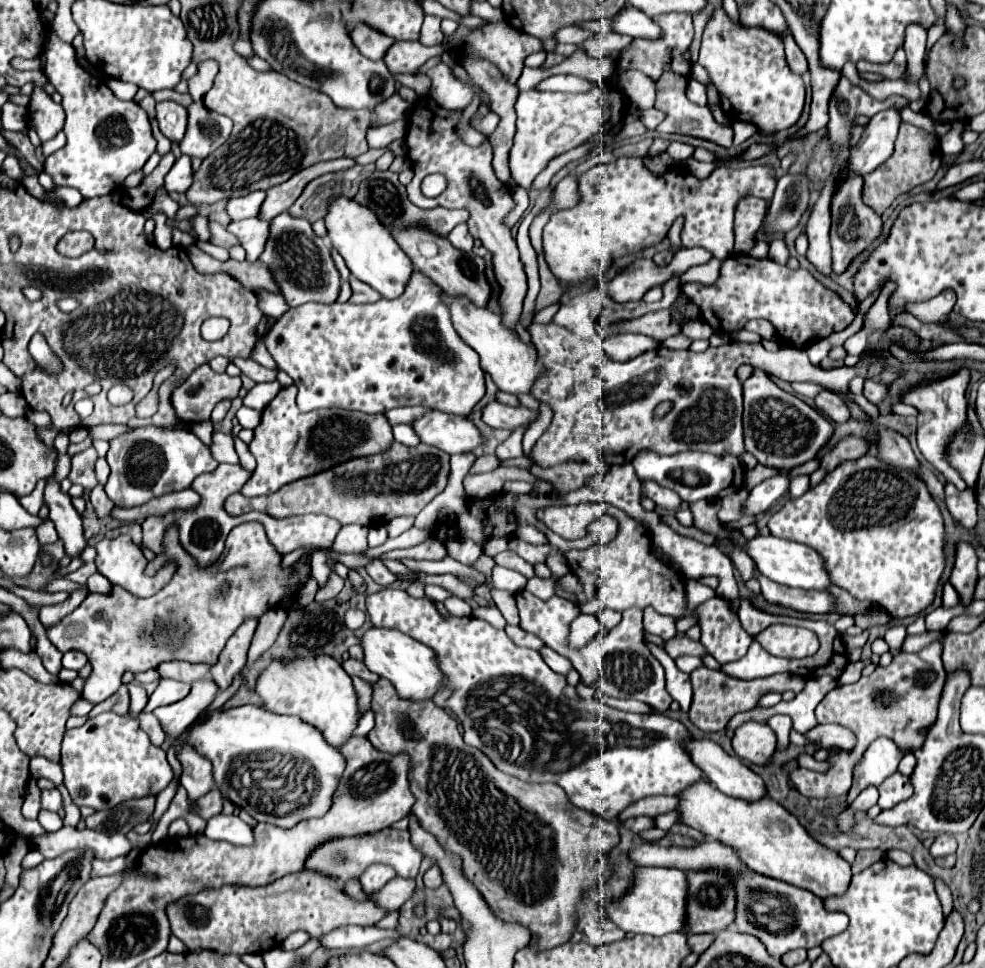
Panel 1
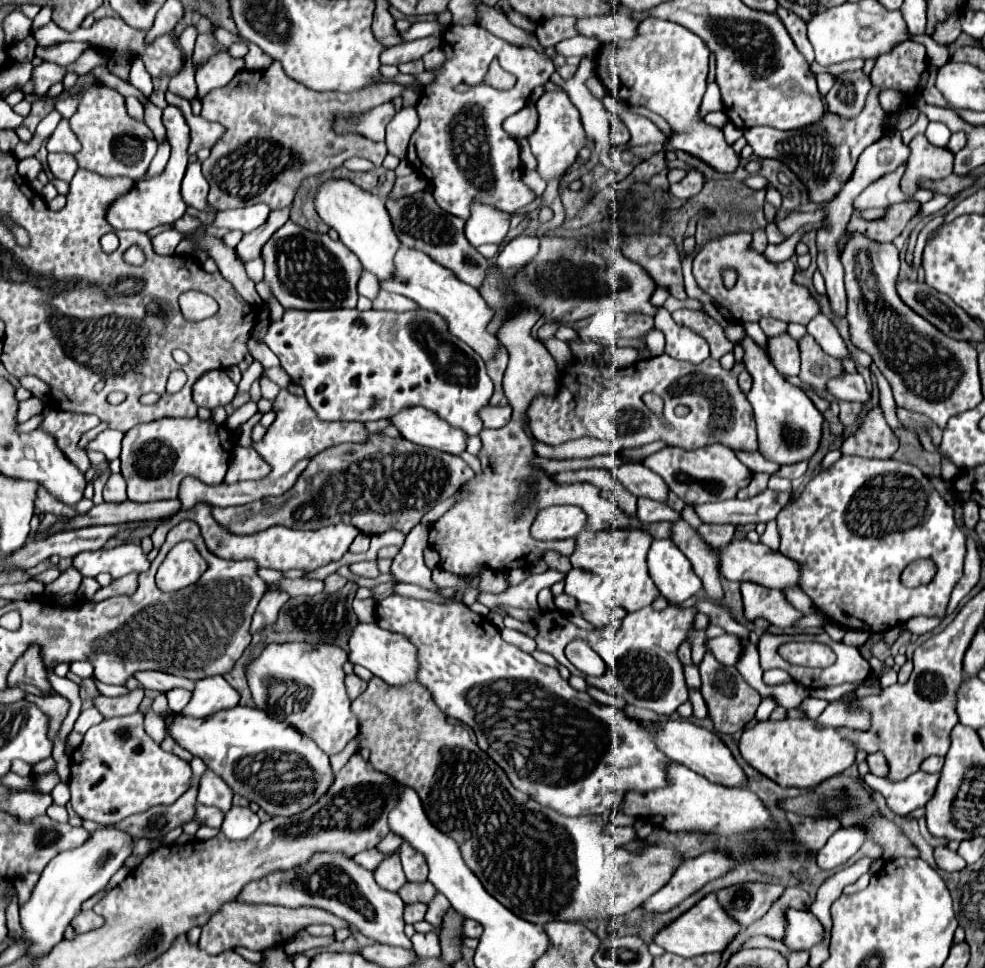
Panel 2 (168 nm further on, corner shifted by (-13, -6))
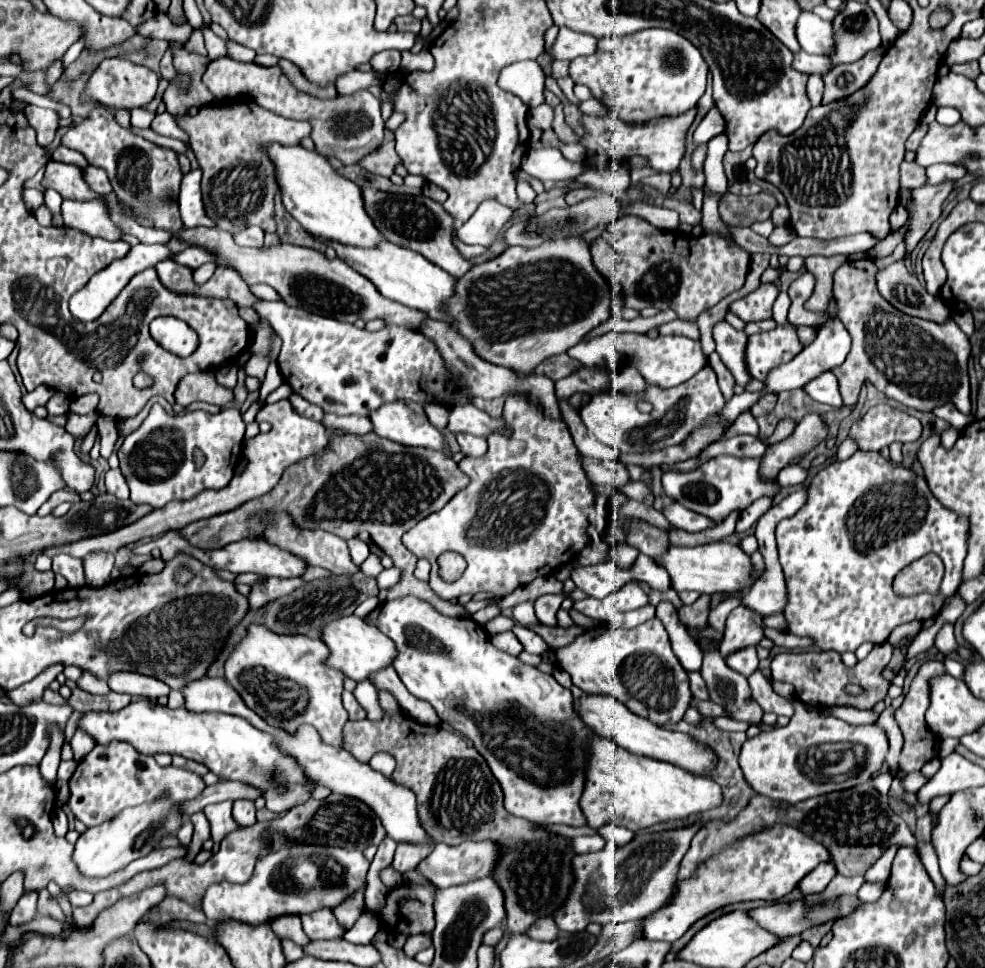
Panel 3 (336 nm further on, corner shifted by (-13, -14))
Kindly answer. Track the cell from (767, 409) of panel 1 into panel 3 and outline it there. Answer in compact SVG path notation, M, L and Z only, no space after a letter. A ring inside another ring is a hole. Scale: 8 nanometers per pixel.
M720 321L712 329L712 337L716 343L716 353L720 355L728 371L734 375L736 383L746 385L752 379L748 377L748 371L744 367L744 343L748 341L746 333L734 329L726 321Z

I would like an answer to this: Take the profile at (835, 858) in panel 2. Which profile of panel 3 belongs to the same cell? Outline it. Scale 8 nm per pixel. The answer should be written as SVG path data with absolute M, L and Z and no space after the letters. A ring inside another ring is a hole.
M822 863L820 867L816 867L814 871L810 871L800 883L798 883L798 889L802 893L802 897L808 897L808 895L816 895L816 893L822 893L830 879L836 875L834 871L834 863Z

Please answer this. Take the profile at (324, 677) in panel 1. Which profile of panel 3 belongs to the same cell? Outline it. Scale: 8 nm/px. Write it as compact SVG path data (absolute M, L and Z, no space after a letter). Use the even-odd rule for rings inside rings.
M250 623L246 637L234 647L224 663L226 681L240 693L244 703L274 727L294 731L308 723L316 727L324 743L342 747L342 727L348 713L342 707L344 673L324 665L328 647L306 635L278 635L266 625Z

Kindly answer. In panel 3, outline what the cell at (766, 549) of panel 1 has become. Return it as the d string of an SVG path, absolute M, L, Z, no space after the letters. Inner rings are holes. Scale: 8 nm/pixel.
M716 541L708 545L698 545L698 547L676 547L668 545L666 553L654 557L654 563L658 567L664 567L670 575L670 583L674 591L698 591L706 595L714 593L744 593L752 587L754 579L750 577L752 565L750 557L740 551L738 545Z

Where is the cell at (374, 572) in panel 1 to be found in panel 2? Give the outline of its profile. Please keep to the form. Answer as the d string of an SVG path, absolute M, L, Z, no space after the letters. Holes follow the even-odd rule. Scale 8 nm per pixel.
M376 561L352 563L352 565L350 565L350 569L352 569L352 573L356 573L356 575L362 575L362 577L372 577L372 579L376 579L376 577L380 575L380 569L378 569Z

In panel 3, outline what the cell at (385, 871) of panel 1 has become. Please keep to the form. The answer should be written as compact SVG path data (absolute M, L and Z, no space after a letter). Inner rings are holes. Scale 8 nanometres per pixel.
M400 843L392 861L392 867L406 873L410 869L416 869L420 861L424 861L432 851L436 843L426 843L426 845L416 845L416 843Z

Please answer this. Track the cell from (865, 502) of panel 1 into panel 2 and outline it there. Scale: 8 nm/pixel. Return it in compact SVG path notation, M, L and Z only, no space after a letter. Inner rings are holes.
M842 455L828 471L820 471L800 497L778 513L776 521L780 553L802 563L802 591L812 597L830 621L844 629L882 633L918 615L946 617L952 589L964 573L966 535L954 519L954 509L940 497L918 467L894 459L884 461ZM916 559L932 559L936 575L928 585L908 589L902 585L900 575Z

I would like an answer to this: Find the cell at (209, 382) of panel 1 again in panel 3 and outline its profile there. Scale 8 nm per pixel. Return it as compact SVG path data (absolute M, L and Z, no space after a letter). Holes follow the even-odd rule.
M194 373L180 379L176 387L176 403L186 407L192 401L206 401L212 405L226 405L232 401L232 391L218 385L214 373Z

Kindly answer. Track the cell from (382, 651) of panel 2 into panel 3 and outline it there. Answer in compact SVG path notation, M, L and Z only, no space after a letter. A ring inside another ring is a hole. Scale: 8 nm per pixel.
M348 615L348 617L330 621L326 627L322 627L320 639L326 643L326 647L330 651L330 655L326 657L324 663L328 667L342 671L346 677L350 677L354 681L364 681L372 671L392 665L392 659L396 657L396 647L392 643L392 639L388 639L386 635L382 635L382 631L378 627L364 623L356 615Z

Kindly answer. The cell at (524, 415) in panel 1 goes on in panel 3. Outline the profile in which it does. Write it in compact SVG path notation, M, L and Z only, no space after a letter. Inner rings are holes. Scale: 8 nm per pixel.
M474 405L452 407L446 427L454 435L470 433L470 435L478 435L478 437L488 437L492 431L508 433L508 429L504 429L504 421L500 417L492 419L490 415L476 409Z

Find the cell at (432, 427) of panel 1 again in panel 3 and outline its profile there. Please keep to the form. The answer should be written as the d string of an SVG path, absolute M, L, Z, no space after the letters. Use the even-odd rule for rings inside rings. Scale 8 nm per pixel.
M412 401L382 403L382 407L372 411L368 419L374 425L374 433L378 433L380 437L386 437L400 445L410 445L410 447L420 445L452 455L440 431L428 421L424 409L420 407L422 405Z

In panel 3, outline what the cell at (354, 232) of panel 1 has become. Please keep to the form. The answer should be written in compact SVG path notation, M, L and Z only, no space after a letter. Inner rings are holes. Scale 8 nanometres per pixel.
M268 143L266 157L274 163L284 209L306 231L312 231L314 235L326 237L330 241L348 243L356 247L372 247L382 241L380 233L372 225L372 219L368 219L364 211L360 187L350 179L342 177L340 173L336 173L336 169L330 165L330 161L324 155L316 151L308 151L300 145L286 147L280 143Z

